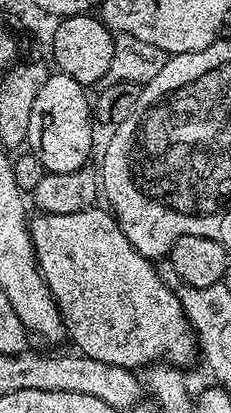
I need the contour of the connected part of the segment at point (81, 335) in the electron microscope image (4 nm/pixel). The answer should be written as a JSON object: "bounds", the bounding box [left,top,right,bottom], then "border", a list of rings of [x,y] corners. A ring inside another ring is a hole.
{"bounds":[29,209,200,370],"border":[[[98,209],[67,214],[39,213],[38,219],[29,223],[38,268],[52,296],[58,301],[58,311],[62,313],[69,341],[78,345],[75,346],[77,353],[83,358],[104,360],[104,364],[116,364],[129,370],[147,364],[173,364],[178,368],[186,368],[194,354],[196,358],[200,346],[182,310],[182,302],[173,289],[170,291],[166,287],[165,280],[154,267],[157,265],[132,248],[117,217]]]}

